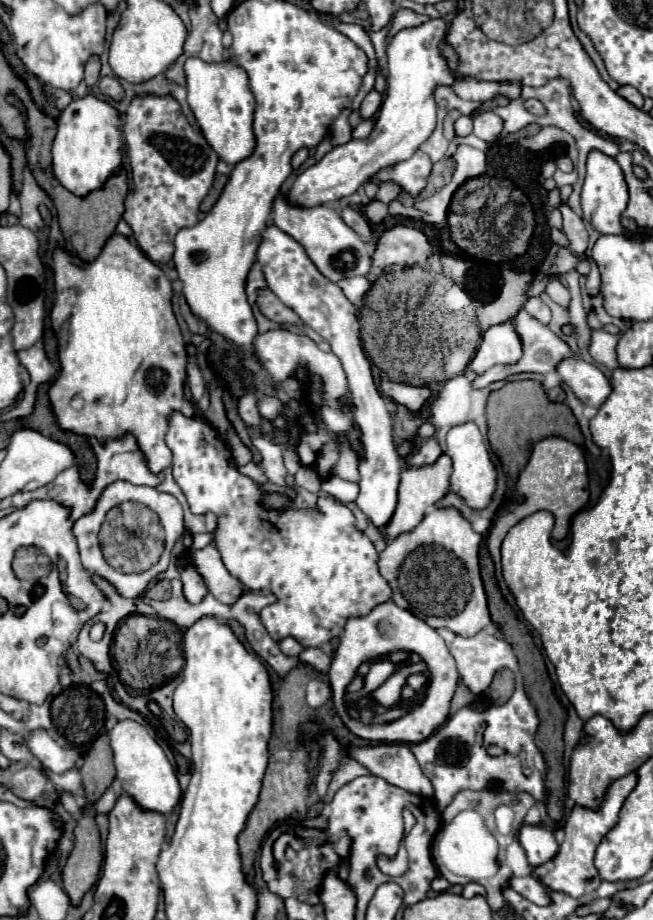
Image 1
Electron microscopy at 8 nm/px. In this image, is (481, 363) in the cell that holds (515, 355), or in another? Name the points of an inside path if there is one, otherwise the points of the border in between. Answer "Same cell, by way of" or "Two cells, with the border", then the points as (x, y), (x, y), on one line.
Same cell, by way of (498, 356)

